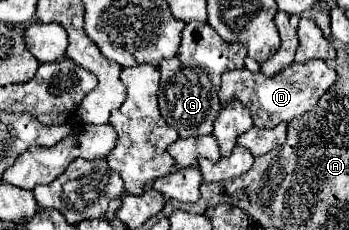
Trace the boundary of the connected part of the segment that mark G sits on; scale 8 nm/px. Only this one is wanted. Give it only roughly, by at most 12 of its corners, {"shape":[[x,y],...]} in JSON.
{"shape":[[189,21],[159,63],[159,111],[181,137],[207,135],[221,75],[247,47]]}

